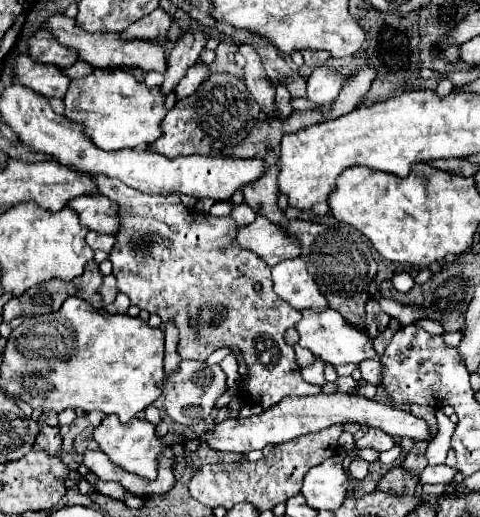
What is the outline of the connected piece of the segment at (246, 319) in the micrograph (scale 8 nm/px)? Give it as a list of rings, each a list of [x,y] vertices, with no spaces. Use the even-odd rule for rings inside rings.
[[[105,174],[91,178],[97,182],[99,194],[119,204],[121,226],[109,254],[117,288],[131,298],[131,304],[157,314],[163,324],[173,322],[177,326],[177,354],[181,358],[207,360],[223,346],[239,348],[249,370],[245,396],[261,408],[269,408],[285,396],[321,392],[321,386],[307,384],[301,378],[295,352],[283,340],[285,330],[299,322],[301,312],[273,294],[269,266],[257,254],[233,244],[237,224],[231,216],[217,218],[195,212],[185,208],[177,194],[145,194]],[[257,282],[263,286],[261,292],[253,288]]]

